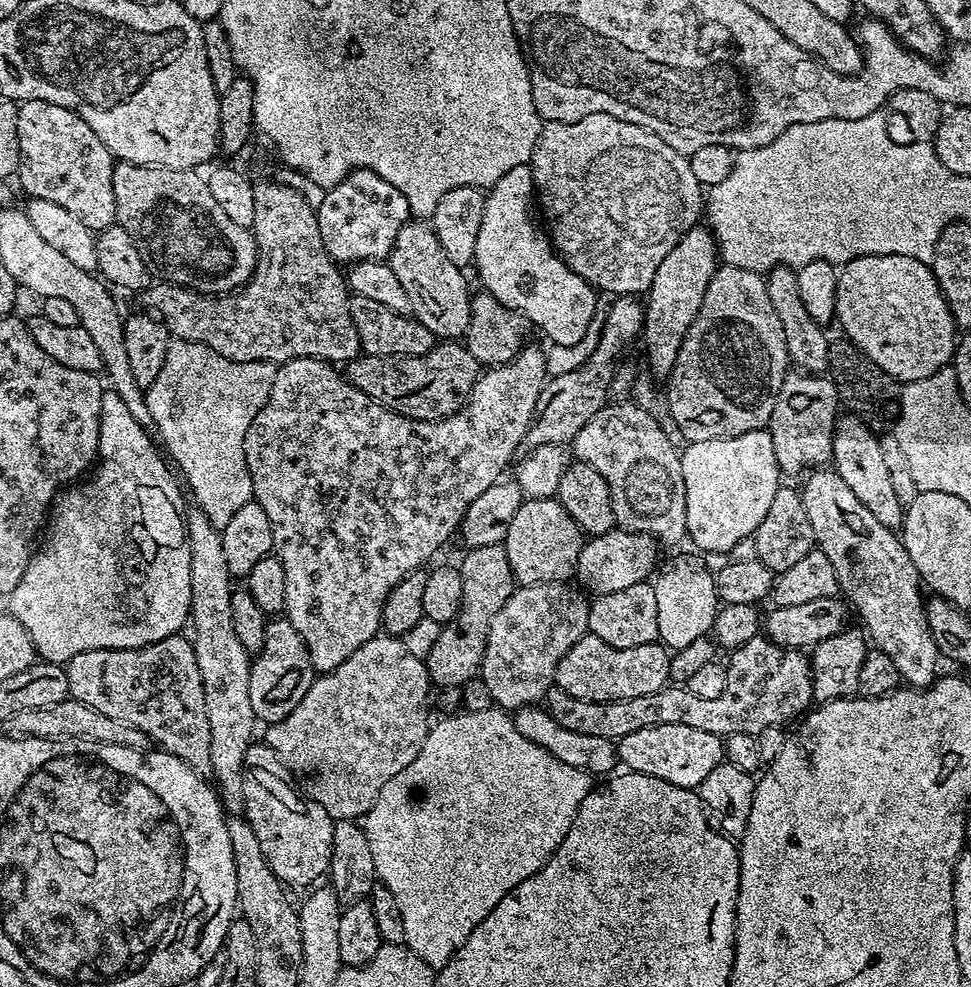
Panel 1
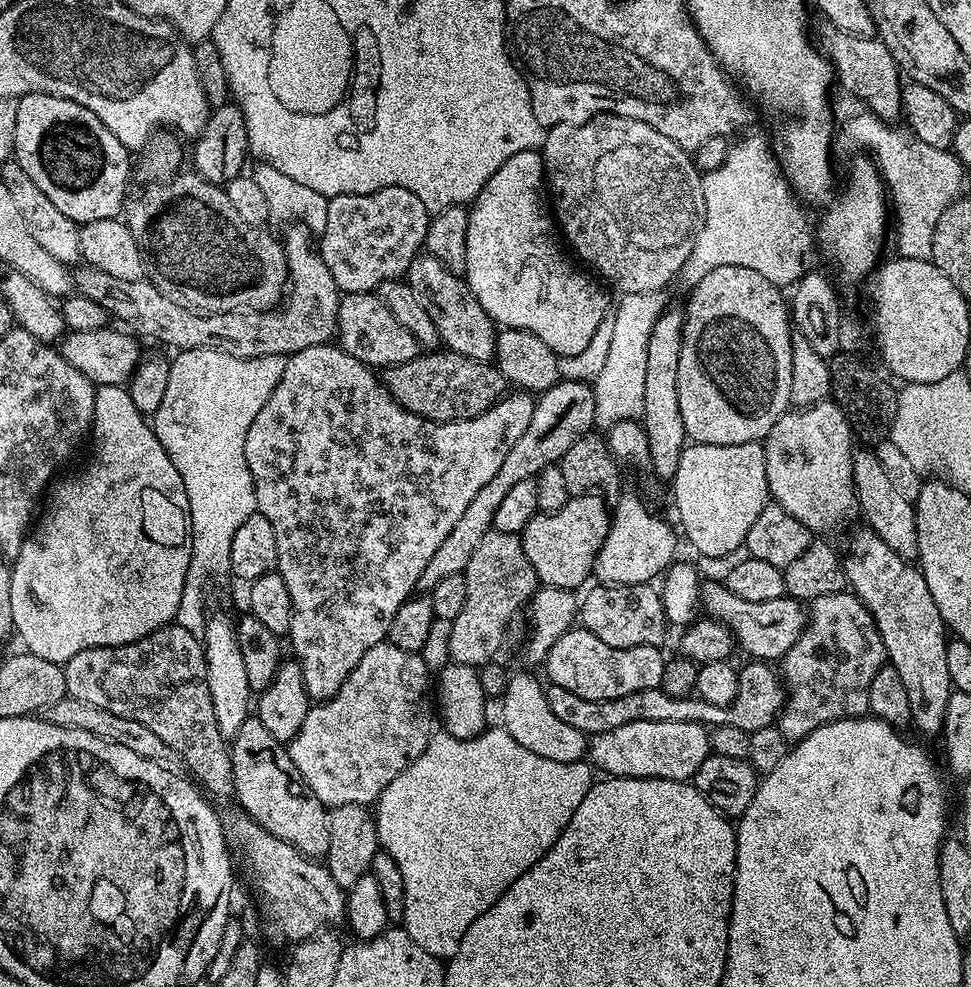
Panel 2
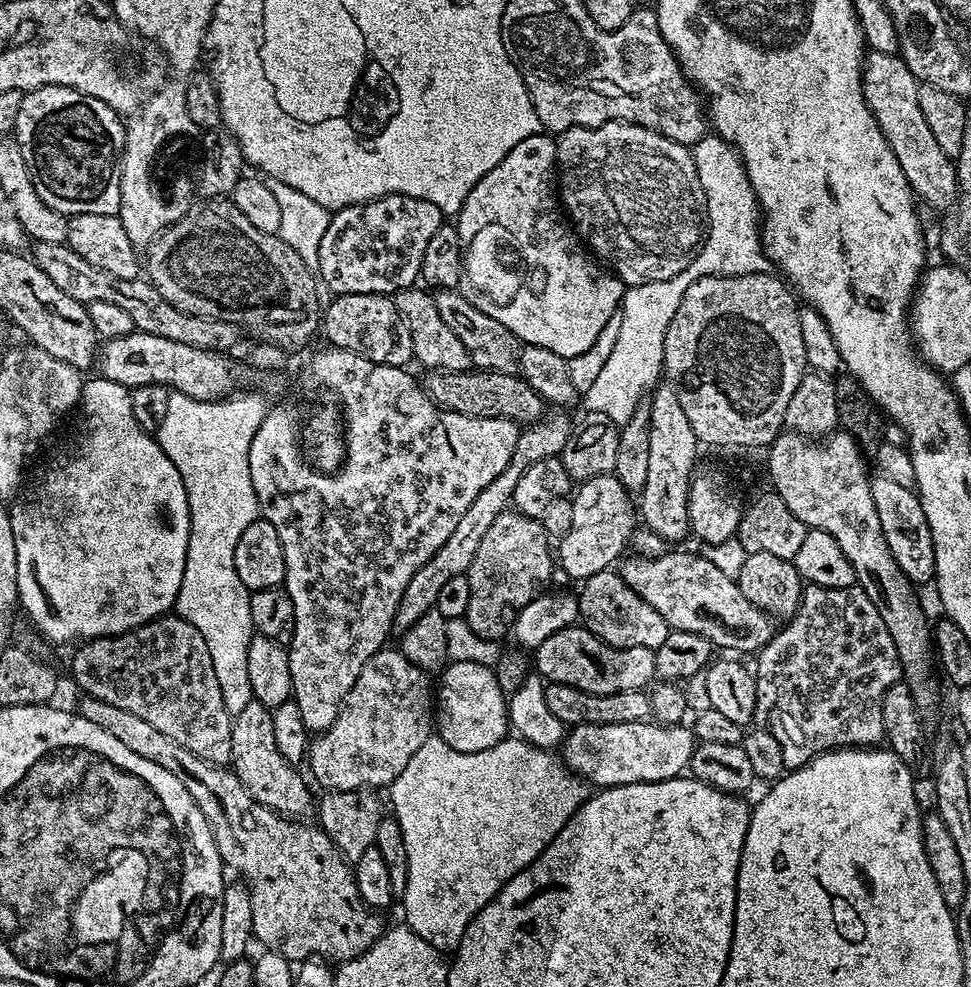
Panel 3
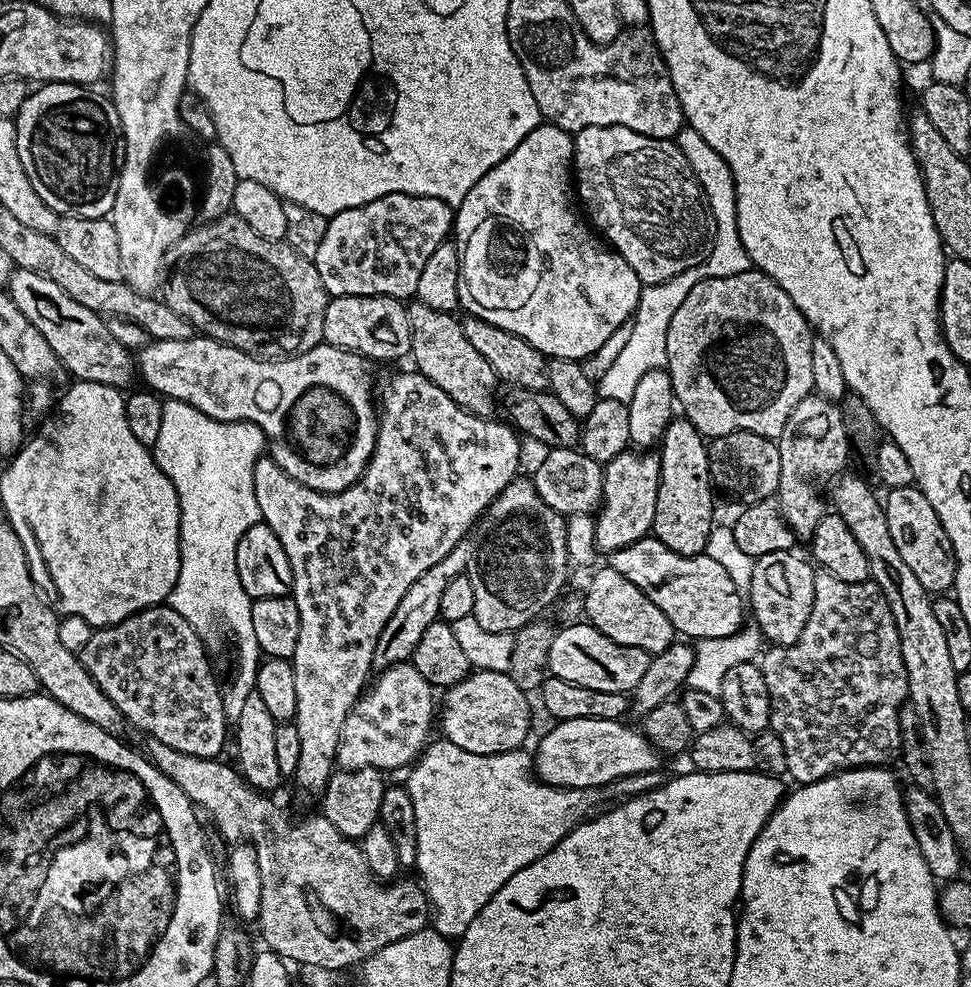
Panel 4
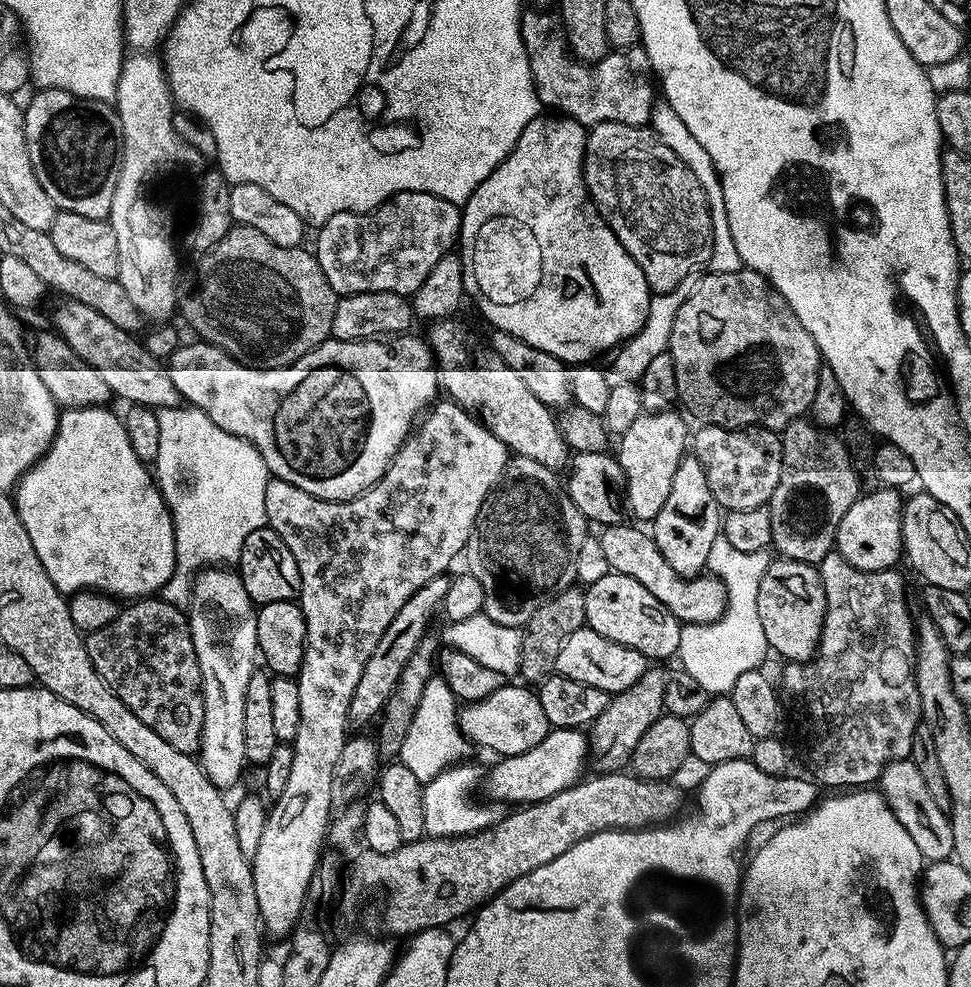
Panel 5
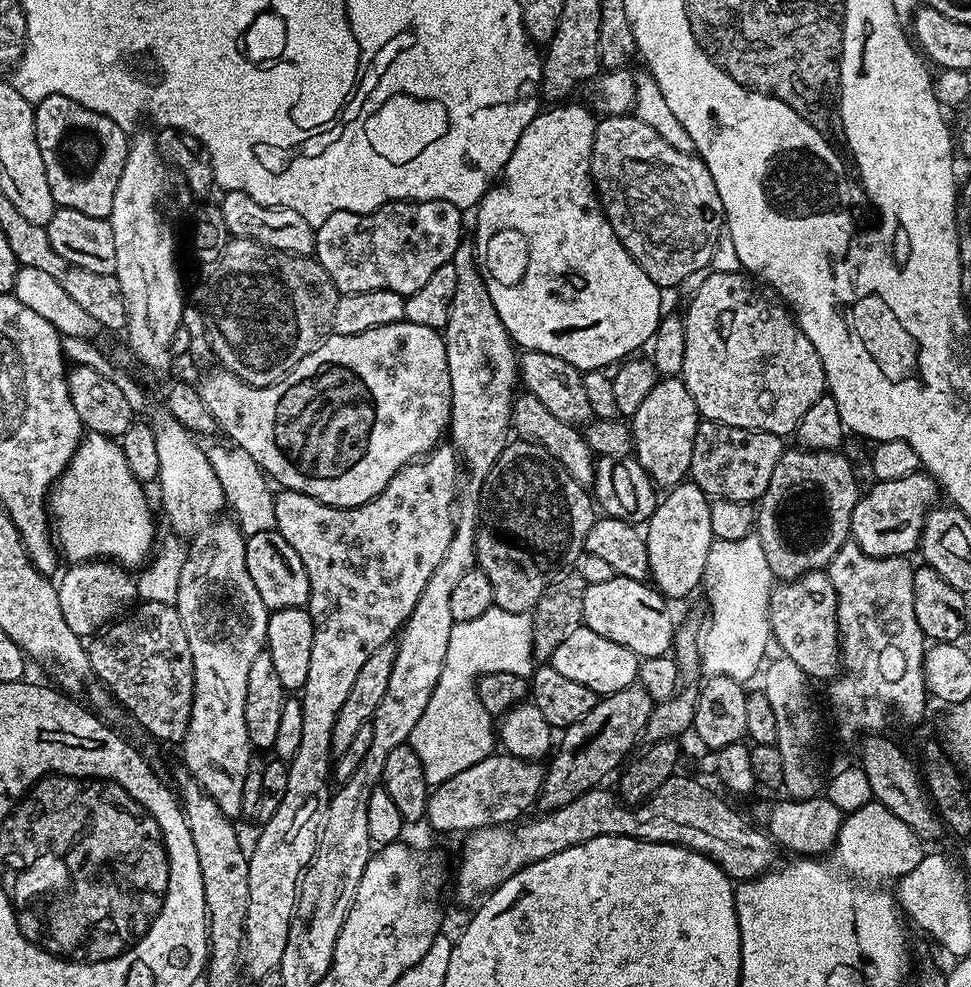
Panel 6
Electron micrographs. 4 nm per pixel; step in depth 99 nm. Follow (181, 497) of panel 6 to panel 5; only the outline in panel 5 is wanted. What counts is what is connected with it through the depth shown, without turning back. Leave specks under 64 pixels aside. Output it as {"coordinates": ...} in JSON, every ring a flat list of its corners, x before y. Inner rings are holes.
{"coordinates":[[224,566,206,568,196,575,192,584,192,596,186,605,186,615,190,626,190,638,194,642,194,654,198,658,198,666,202,674,204,691,204,718,202,720,202,738,198,759,206,770,210,782,222,790,229,790,240,780,246,769,246,741,242,734,243,711,246,703,246,686,250,686,250,678,258,671,258,622,256,621,257,605,252,603,250,594,246,594,246,586,242,586,239,571,229,570]]}

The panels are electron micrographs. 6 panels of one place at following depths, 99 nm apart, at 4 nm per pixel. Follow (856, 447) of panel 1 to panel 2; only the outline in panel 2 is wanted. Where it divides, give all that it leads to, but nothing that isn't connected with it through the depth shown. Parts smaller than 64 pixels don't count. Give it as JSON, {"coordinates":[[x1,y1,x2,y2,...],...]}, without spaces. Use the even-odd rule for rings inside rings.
{"coordinates":[[856,450,852,453,852,469,856,483,856,502,859,515,865,516,867,527,894,550,903,560,912,562,918,557,918,530,916,529,916,510,913,501,902,498,898,490,894,490,890,478,886,478,886,470,882,470,882,462,878,462,875,451]]}

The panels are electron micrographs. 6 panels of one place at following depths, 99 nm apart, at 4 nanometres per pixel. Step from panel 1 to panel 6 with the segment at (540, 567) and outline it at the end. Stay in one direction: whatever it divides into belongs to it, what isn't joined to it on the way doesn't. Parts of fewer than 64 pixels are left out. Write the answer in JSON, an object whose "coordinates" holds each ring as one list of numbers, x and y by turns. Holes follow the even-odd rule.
{"coordinates":[[657,379,654,390,644,399,642,406,630,418,632,447,636,461,644,467,657,489,675,488,685,483,690,470,690,454,694,454,694,434,702,417,696,408,690,390,686,390,683,379]]}

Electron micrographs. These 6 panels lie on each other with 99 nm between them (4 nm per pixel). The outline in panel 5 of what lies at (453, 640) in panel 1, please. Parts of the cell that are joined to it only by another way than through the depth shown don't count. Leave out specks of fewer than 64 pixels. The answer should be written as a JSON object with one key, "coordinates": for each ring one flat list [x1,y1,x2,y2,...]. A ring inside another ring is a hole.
{"coordinates":[[513,455,504,467,500,481,482,502,478,518,470,530,462,560,468,563,465,564,466,571,482,582,483,615,502,626,523,629,543,603,577,583,578,550,582,550,582,542,589,539,590,523,569,498,561,477,559,480,556,476,559,475,553,469,542,466,542,462,534,462,534,458]]}

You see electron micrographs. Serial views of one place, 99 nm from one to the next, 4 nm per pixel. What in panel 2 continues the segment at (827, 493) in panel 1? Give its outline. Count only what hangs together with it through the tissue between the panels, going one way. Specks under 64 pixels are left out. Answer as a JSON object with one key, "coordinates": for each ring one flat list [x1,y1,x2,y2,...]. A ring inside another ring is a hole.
{"coordinates":[[867,526,856,528,849,534,844,552,842,548,842,563,847,587,856,593,866,610,870,610,878,626,878,634,882,634,887,663,898,670,902,683,906,685,906,694,910,694,910,714,914,728,928,736,939,737,944,731,946,706,954,691,946,667,946,646,950,636,942,614,938,614,938,606,934,606,934,598,930,594,930,586,926,586,926,578,915,563,894,554,894,550,890,550,890,546,886,546,886,542,882,542,882,538,878,538,878,534]]}

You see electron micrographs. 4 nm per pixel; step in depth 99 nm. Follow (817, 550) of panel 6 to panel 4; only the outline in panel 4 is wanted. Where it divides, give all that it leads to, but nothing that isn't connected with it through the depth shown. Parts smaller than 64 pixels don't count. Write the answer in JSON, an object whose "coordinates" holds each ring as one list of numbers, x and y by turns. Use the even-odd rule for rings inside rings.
{"coordinates":[[809,394,802,398,802,402,794,406,794,414,786,418,786,426,778,438,778,443,782,458,778,493,782,516,786,518,797,541,808,542,826,514,824,500,820,497,820,488,816,483,819,480,831,481,837,474,843,473,844,463,847,462,848,456,850,457,848,435,846,426,842,426,839,403,827,400,819,394]]}

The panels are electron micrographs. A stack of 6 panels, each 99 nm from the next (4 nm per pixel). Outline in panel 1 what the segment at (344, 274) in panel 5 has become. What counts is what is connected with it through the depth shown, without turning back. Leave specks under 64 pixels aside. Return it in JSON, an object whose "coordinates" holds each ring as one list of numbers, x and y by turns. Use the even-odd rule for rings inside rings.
{"coordinates":[[357,168,340,184,327,189,322,206,315,210,322,246,340,266,367,264,369,260,387,261,394,250,398,230,412,216,406,194,365,168]]}

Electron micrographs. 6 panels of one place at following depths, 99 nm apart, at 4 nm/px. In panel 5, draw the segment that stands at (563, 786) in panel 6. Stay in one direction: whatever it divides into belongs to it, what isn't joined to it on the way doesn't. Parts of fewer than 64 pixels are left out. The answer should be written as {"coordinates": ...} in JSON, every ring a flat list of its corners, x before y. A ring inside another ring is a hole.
{"coordinates":[[649,666,626,690,615,693,609,699,606,710,598,714,598,718,590,725,590,735,588,736,588,746,590,749,590,764,597,773,619,772,631,761,634,754,634,746,638,746,642,734,660,716,665,715,664,698,666,696,666,678,668,672,660,669,660,666]]}

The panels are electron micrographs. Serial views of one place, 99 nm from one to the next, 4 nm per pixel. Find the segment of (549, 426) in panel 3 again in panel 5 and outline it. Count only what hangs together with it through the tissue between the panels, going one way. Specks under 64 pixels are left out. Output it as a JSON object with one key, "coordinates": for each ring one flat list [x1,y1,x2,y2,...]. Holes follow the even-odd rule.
{"coordinates":[[447,575,435,576,418,590,418,594,413,594,410,599,402,605,402,610,394,614,390,626,386,626,382,638,378,641,378,646,370,654,365,668,362,670,362,678,358,678,358,687,354,689,354,694,350,697,350,710,348,711,348,723,353,729,360,730,363,724,379,717,384,708,388,705,391,696,396,695,396,683,406,670,406,662,410,662,410,654,418,648,421,640,429,633,428,622,432,614,443,605,446,598,446,586,449,577]]}

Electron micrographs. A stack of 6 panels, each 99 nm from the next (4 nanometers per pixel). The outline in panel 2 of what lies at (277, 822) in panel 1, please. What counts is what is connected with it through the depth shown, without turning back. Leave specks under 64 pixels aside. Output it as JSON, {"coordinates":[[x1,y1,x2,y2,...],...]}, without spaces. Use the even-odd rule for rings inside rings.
{"coordinates":[[255,714,238,727,230,739,232,754,232,781,236,787,234,796,239,807,254,822,258,822,274,838,282,838,294,846,303,856,324,858,330,846,328,829,329,809,314,795,300,779,298,770,290,758,287,747,262,726]]}

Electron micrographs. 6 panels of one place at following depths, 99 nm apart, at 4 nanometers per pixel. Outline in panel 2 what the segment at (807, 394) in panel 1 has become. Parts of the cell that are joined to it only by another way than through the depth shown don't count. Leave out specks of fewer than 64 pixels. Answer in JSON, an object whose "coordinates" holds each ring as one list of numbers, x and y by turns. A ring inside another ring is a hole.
{"coordinates":[[831,399,784,412,762,443,769,497,780,504,786,514,798,518,809,532,828,532,857,515,852,427,848,425,844,412]]}

